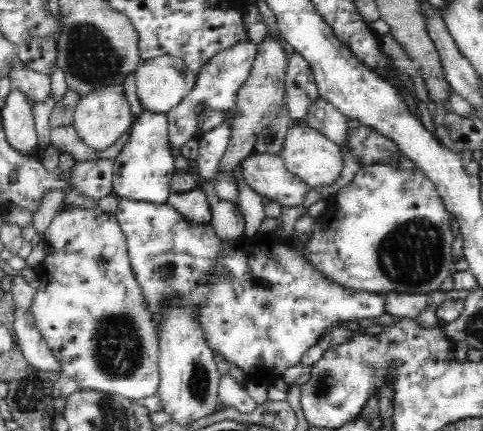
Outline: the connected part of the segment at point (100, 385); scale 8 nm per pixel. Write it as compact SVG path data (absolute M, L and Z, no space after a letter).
M69 207L55 214L41 239L45 243L46 255L35 271L43 284L33 295L30 311L61 371L77 382L78 389L116 393L133 401L155 395L159 385L159 342L152 315L147 310L140 284L131 269L126 237L116 215L97 207L93 210Z

